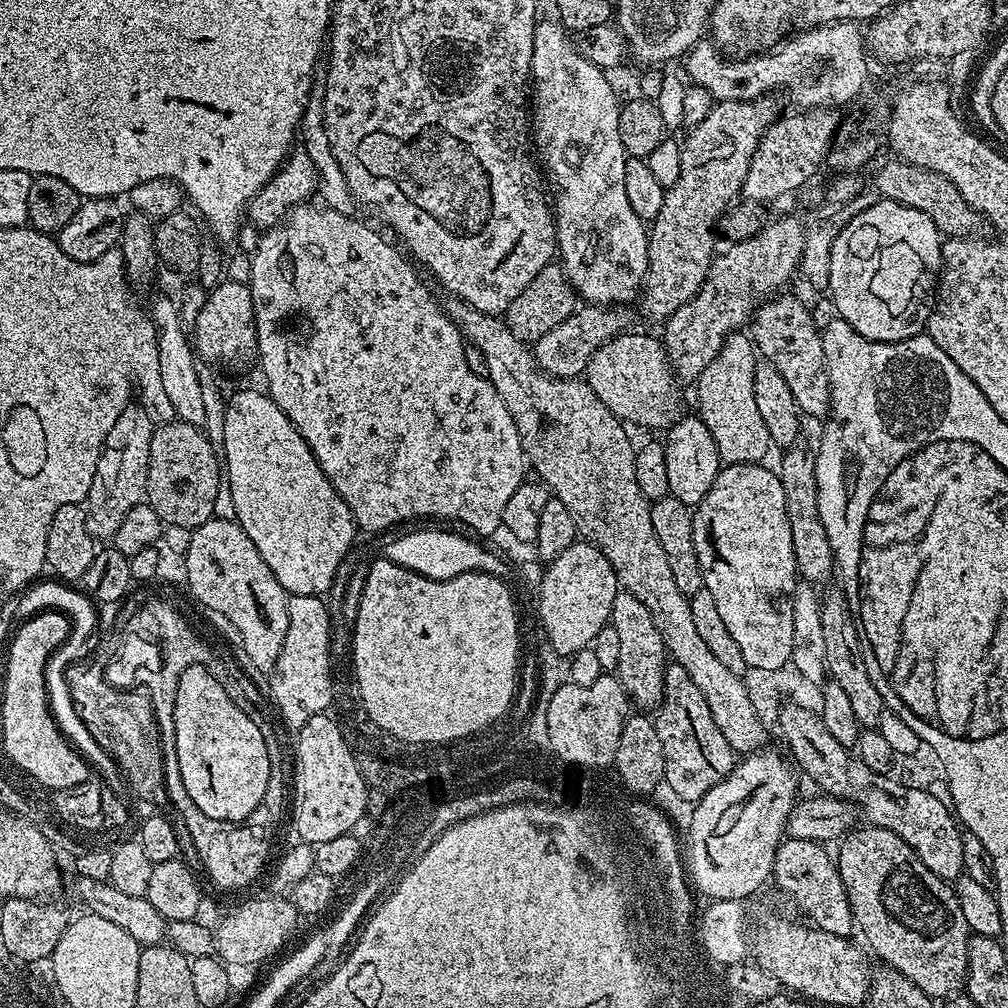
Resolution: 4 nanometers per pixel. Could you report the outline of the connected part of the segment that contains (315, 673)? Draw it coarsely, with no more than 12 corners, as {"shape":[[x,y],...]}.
{"shape":[[318,596],[288,598],[272,698],[299,730],[327,705],[327,624]]}

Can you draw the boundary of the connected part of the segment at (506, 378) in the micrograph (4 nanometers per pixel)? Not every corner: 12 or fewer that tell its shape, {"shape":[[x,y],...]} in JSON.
{"shape":[[449,299],[530,468],[702,690],[733,753],[765,747],[702,642],[634,474],[629,429],[499,315]]}

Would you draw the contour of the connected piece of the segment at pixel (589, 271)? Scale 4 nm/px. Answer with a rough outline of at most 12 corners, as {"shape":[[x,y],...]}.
{"shape":[[537,23],[530,122],[581,301],[641,295],[620,104],[563,24]]}

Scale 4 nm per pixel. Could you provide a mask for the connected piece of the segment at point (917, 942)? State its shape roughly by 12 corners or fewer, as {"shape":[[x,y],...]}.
{"shape":[[898,834],[835,853],[881,965],[943,1002],[968,979],[955,887]]}

